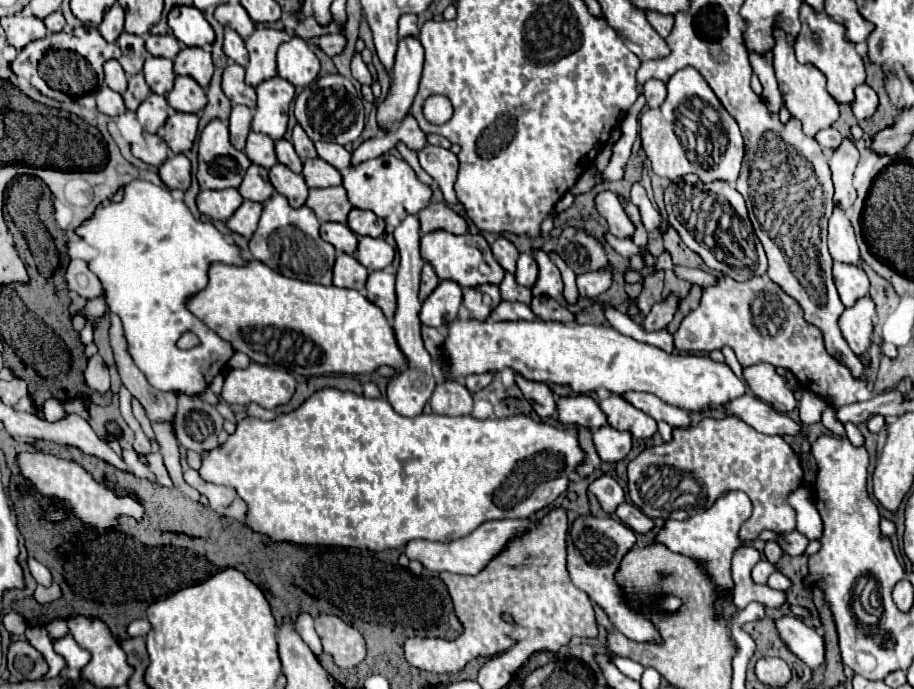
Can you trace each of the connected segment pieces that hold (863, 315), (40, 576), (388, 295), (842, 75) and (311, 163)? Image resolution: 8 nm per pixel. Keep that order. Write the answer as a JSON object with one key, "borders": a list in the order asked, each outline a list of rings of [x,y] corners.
{"borders":[[[[862,297],[860,301],[856,301],[856,305],[846,307],[840,315],[840,331],[856,355],[862,355],[870,349],[874,311],[874,301],[870,297]]],[[[28,557],[28,567],[30,567],[34,579],[36,579],[40,585],[44,585],[44,587],[50,587],[50,585],[52,585],[52,575],[50,575],[50,571],[48,571],[42,563],[38,563],[36,559]]],[[[388,269],[370,273],[370,277],[366,281],[366,297],[382,309],[382,313],[386,315],[388,321],[394,317],[394,311],[396,311],[394,281],[396,281],[396,275]]],[[[802,1],[802,7],[800,7],[800,21],[802,21],[802,29],[794,43],[798,61],[816,65],[828,79],[828,93],[838,103],[850,105],[854,99],[854,87],[864,83],[864,79],[866,79],[864,61],[856,51],[856,43],[846,39],[844,25],[840,25],[838,21],[832,21],[832,17],[828,17],[824,11],[816,13],[806,1]]],[[[316,157],[316,159],[308,159],[304,161],[304,171],[302,171],[306,183],[310,187],[334,187],[334,185],[342,185],[342,175],[336,167],[332,167],[330,163],[326,163],[324,159]]]]}

